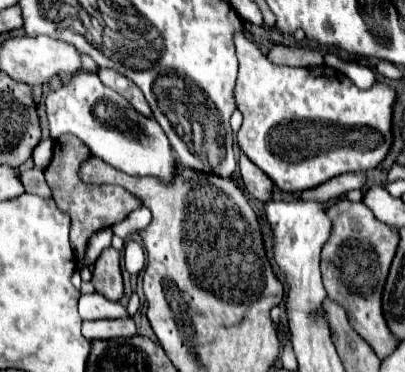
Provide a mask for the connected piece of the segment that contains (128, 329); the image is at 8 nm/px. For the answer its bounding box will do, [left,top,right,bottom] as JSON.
[81,318,137,340]

